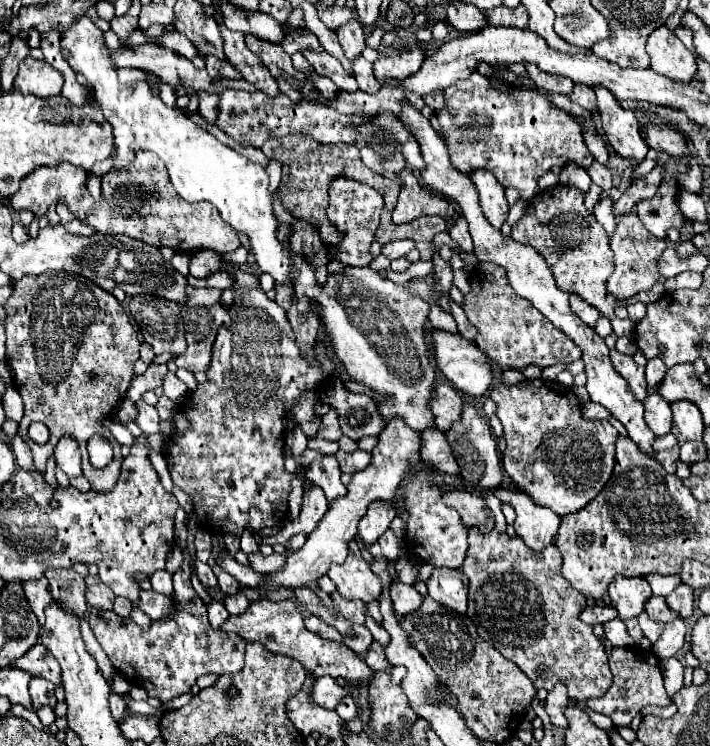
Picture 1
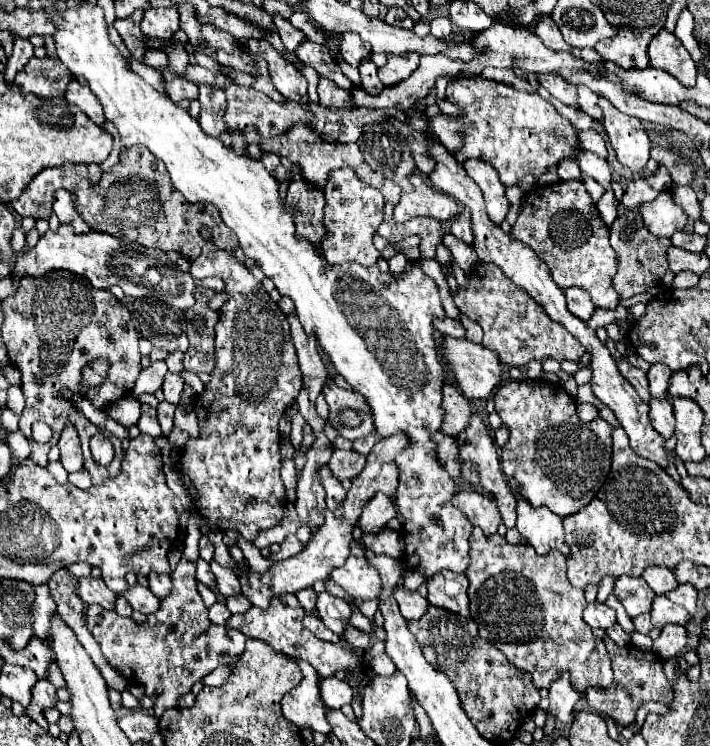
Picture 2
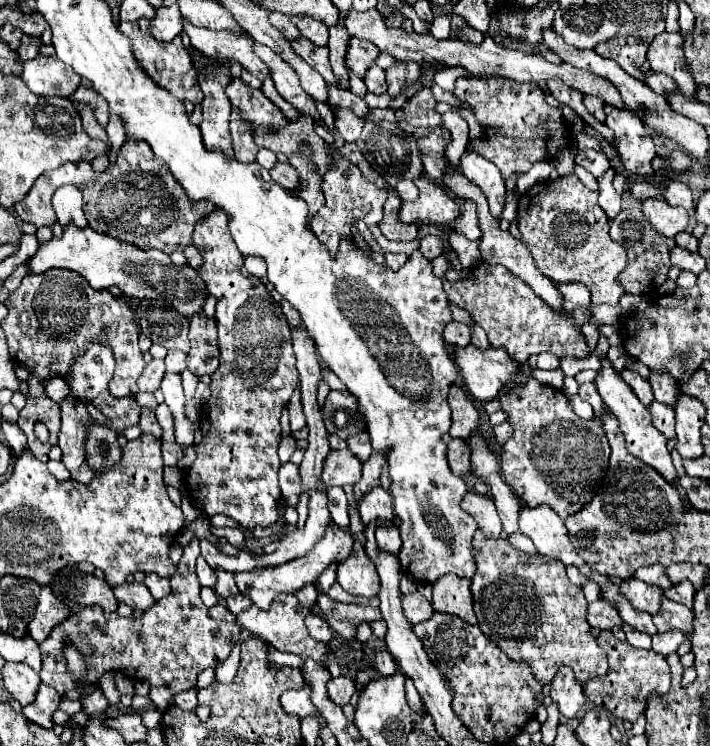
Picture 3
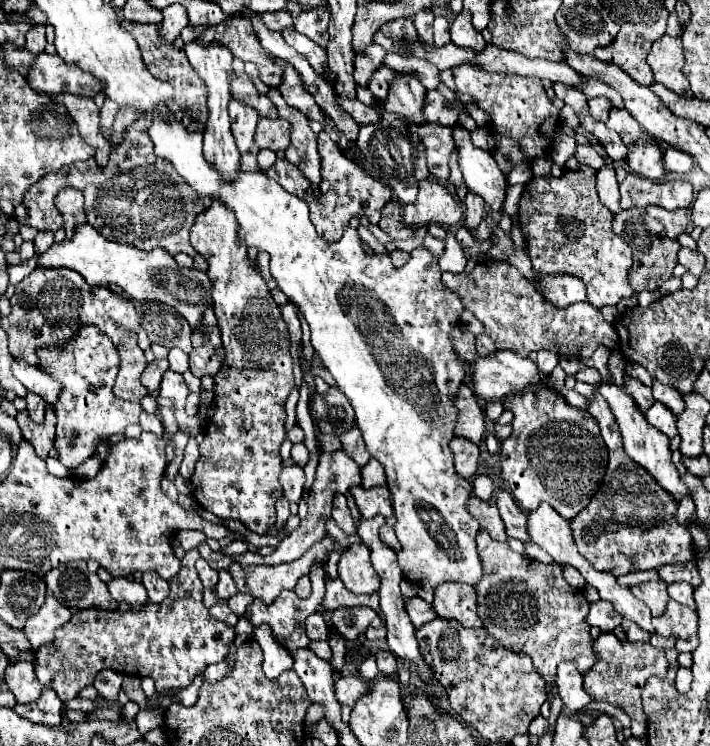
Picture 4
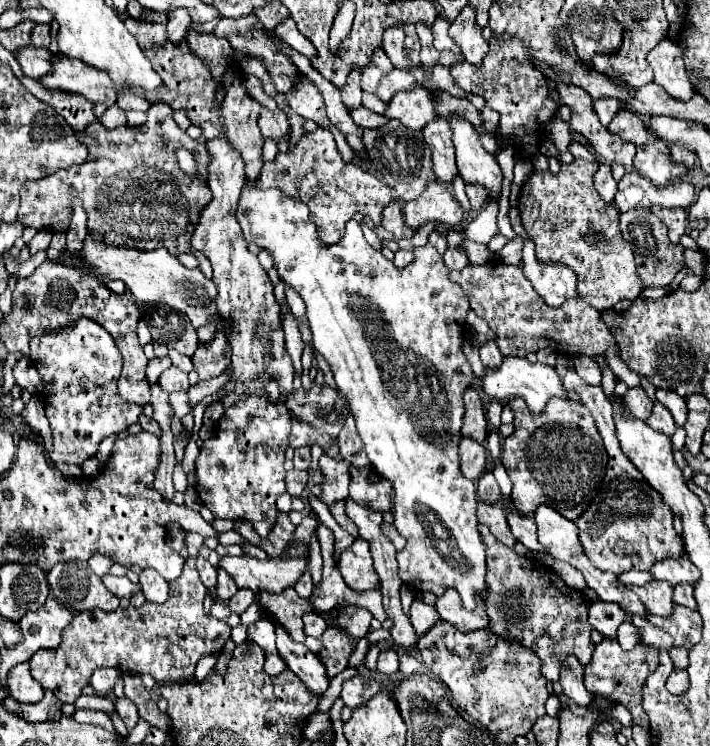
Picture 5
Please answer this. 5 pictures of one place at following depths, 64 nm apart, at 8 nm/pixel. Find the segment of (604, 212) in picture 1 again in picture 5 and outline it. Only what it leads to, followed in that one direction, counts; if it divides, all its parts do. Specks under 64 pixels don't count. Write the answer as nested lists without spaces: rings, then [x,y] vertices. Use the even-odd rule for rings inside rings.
[[[602,162],[600,168],[598,168],[598,172],[594,174],[594,186],[596,186],[596,190],[600,192],[600,196],[602,196],[606,202],[614,202],[616,184],[618,184],[618,182],[612,178],[610,166]]]

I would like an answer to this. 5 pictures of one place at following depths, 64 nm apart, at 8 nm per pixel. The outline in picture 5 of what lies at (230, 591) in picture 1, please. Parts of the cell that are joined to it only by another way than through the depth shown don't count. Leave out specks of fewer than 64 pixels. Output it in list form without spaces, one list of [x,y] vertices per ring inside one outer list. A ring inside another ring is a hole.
[[[218,570],[218,584],[216,584],[216,596],[220,600],[230,600],[234,594],[238,592],[238,586],[234,584],[234,580],[230,576],[226,576],[226,572]]]

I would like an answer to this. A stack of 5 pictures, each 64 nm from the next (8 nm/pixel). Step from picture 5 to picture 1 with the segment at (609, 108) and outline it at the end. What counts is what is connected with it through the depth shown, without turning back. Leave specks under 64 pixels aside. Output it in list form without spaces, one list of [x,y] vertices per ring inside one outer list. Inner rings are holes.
[[[576,84],[570,100],[576,102],[576,104],[580,104],[588,112],[594,112],[596,110],[596,94],[594,94],[594,88],[590,88],[586,84]]]

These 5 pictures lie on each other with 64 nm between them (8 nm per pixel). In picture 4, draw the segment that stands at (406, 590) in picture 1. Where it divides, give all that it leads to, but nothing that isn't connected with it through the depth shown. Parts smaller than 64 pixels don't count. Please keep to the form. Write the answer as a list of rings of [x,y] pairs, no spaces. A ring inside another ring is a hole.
[[[414,596],[412,600],[408,600],[406,612],[408,612],[414,628],[424,626],[424,624],[428,624],[430,620],[434,620],[434,618],[438,616],[438,614],[434,612],[434,608],[432,608],[428,602],[424,602],[422,598],[418,598],[418,596]]]

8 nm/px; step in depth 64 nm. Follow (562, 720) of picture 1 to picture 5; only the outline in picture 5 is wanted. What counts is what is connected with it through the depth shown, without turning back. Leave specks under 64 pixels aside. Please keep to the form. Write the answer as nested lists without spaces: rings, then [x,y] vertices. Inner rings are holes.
[[[566,656],[566,660],[562,662],[562,672],[560,672],[560,684],[566,692],[566,696],[578,704],[578,706],[588,706],[592,696],[590,692],[586,690],[584,682],[582,682],[582,676],[584,676],[584,666],[578,662],[576,656]]]

